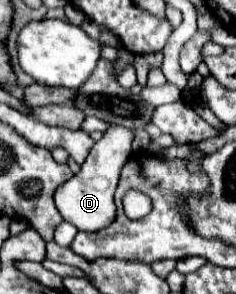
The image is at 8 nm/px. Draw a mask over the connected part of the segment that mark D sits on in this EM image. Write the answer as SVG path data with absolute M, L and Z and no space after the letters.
M109 126L99 142L91 148L85 164L81 166L81 172L75 174L69 182L57 188L55 192L55 206L63 220L73 224L81 232L95 232L103 230L113 222L117 216L117 208L113 202L113 194L119 182L121 166L127 162L131 156L131 142L133 142L133 132L125 130L125 126Z

